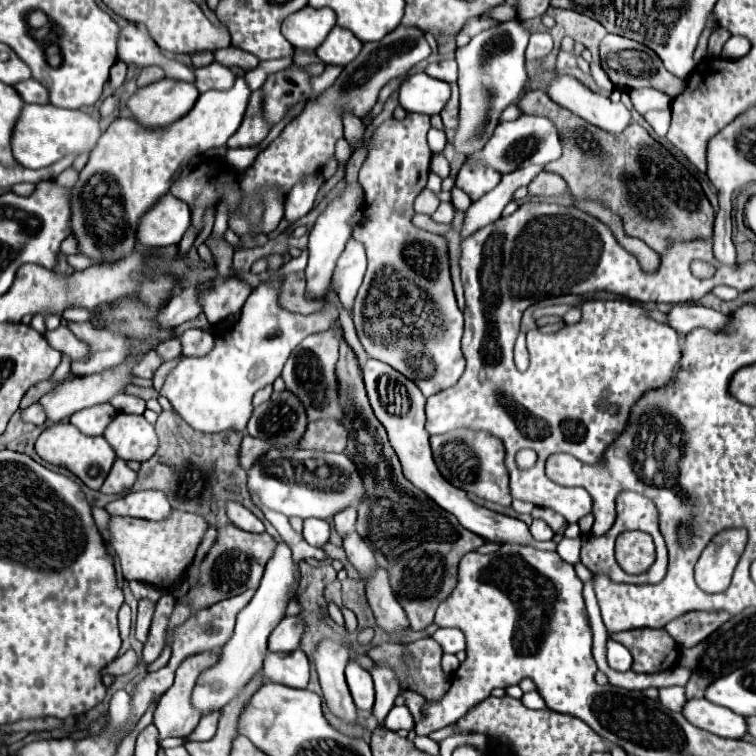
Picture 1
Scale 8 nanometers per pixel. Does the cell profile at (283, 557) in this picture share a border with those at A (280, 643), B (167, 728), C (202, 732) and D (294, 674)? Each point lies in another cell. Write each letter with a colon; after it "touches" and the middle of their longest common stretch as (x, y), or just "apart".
A: touches (271, 632)
B: touches (195, 685)
C: touches (210, 712)
D: touches (263, 661)

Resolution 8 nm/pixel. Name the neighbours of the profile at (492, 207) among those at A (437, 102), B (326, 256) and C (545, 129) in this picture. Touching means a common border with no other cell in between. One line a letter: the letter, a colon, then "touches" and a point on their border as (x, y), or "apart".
A: apart
B: apart
C: touches (523, 166)

